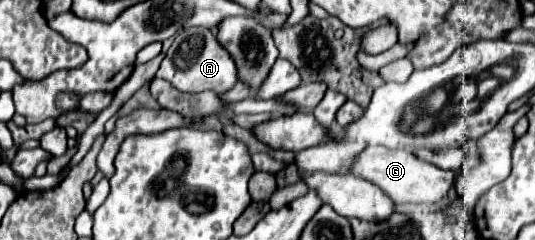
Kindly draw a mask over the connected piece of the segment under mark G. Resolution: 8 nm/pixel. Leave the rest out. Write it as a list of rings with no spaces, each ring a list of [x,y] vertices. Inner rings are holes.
[[[384,146],[366,148],[354,162],[352,174],[358,174],[360,178],[380,186],[394,202],[402,204],[436,204],[448,196],[458,176],[454,170],[442,170],[434,164],[418,160],[408,150],[390,150]]]

